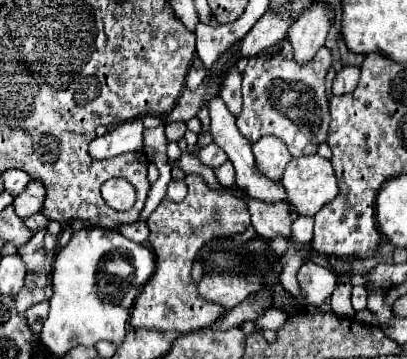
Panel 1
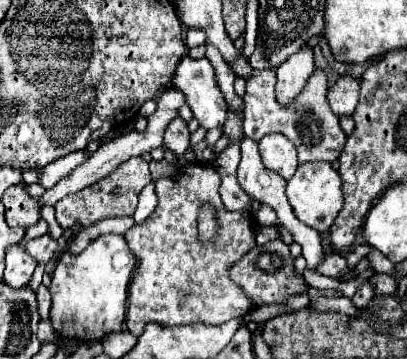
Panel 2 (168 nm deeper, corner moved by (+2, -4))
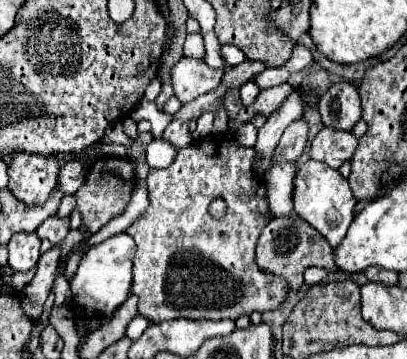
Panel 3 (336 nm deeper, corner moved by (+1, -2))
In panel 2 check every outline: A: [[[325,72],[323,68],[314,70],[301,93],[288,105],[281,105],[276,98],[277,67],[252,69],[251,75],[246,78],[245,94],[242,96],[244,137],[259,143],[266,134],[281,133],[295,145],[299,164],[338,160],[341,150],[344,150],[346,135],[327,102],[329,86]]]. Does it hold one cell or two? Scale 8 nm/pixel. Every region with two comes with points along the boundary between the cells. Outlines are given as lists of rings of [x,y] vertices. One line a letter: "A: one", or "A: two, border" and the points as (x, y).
A: one

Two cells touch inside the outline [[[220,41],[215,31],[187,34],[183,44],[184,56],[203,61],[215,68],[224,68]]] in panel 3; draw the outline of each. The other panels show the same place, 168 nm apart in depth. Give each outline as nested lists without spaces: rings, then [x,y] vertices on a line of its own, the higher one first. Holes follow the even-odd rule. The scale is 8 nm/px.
[[[215,31],[201,32],[205,44],[205,57],[203,62],[215,68],[224,68],[223,57],[221,55],[220,41]]]
[[[201,32],[187,34],[186,41],[183,44],[184,56],[203,61],[205,57],[205,44]]]

